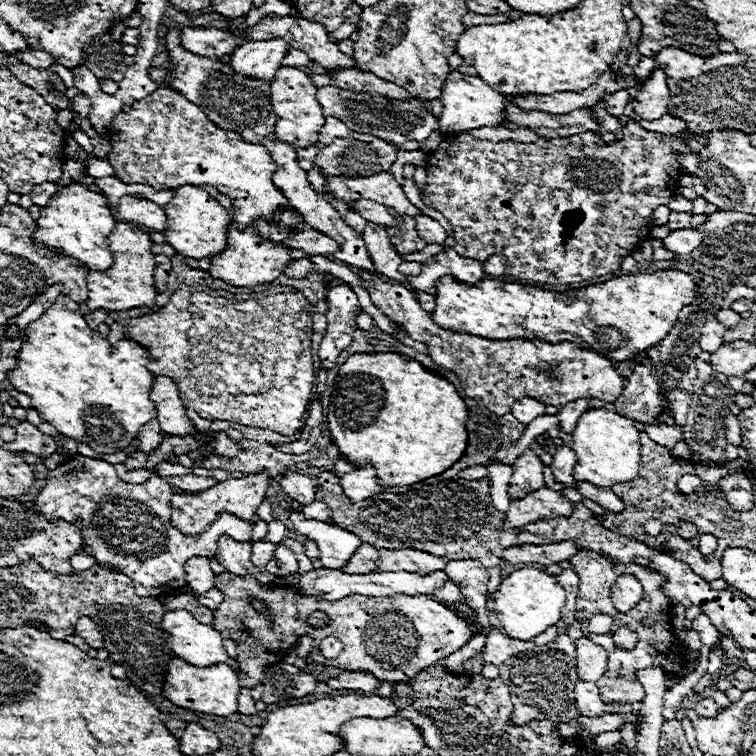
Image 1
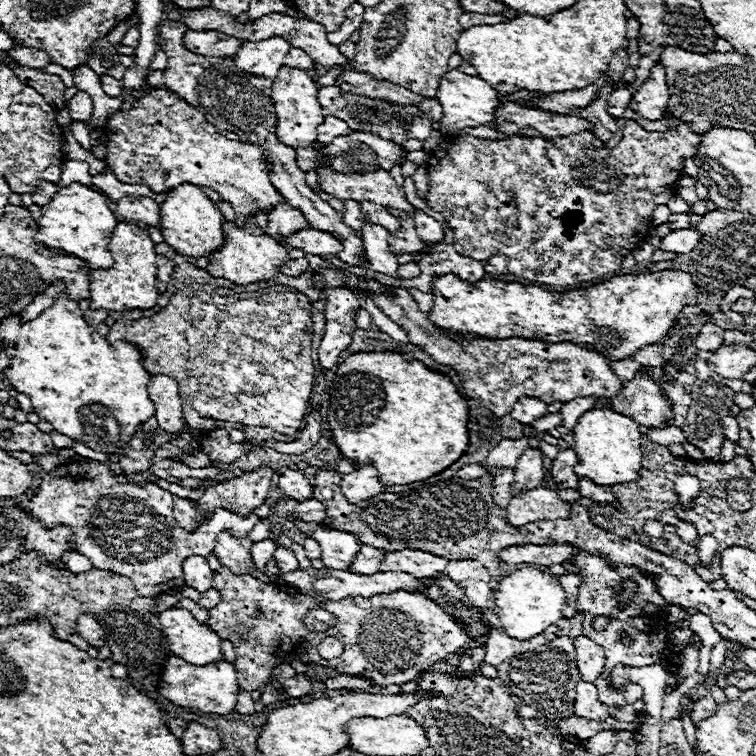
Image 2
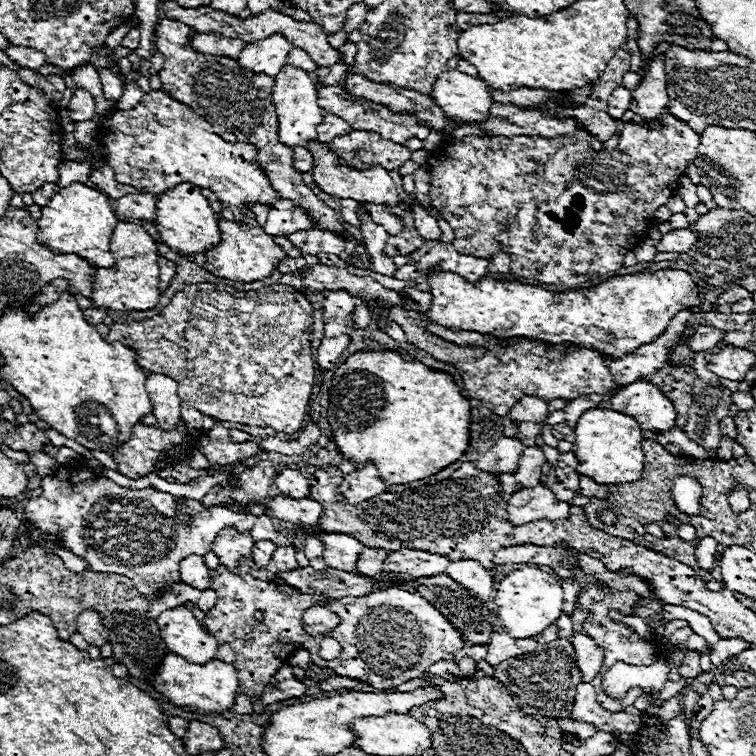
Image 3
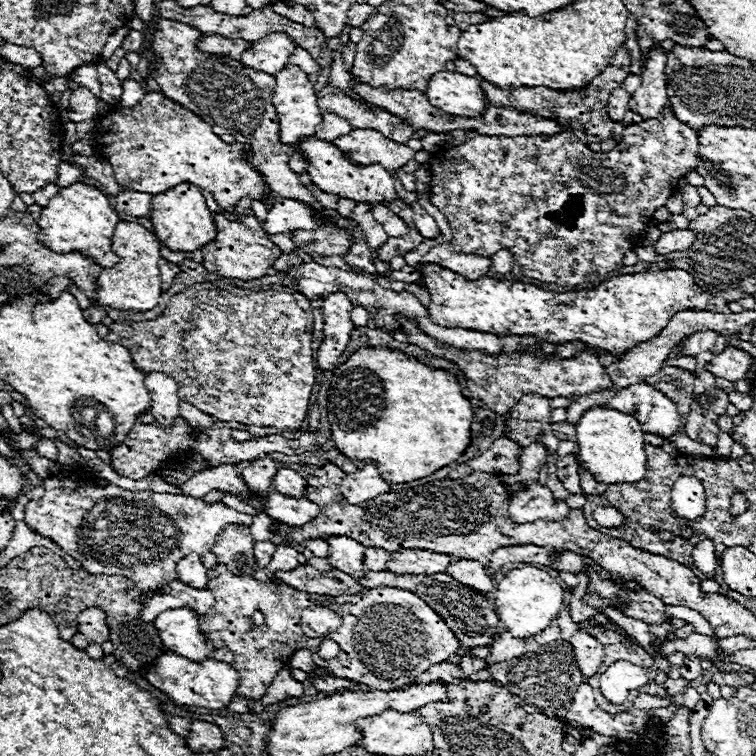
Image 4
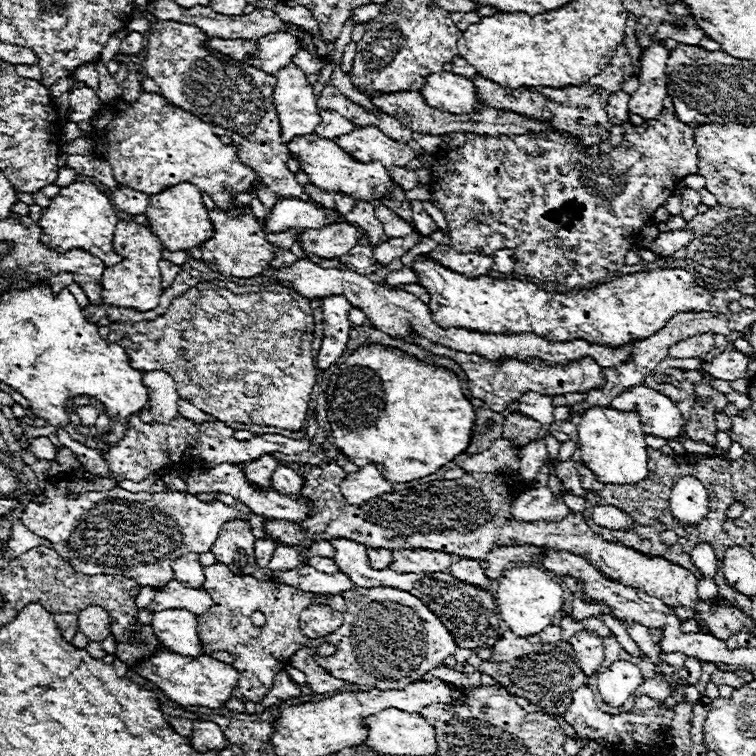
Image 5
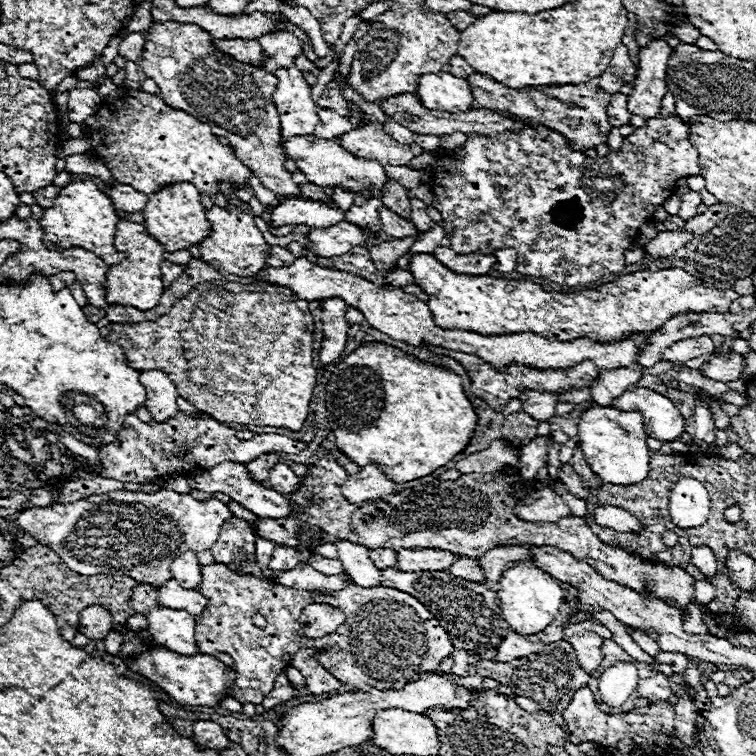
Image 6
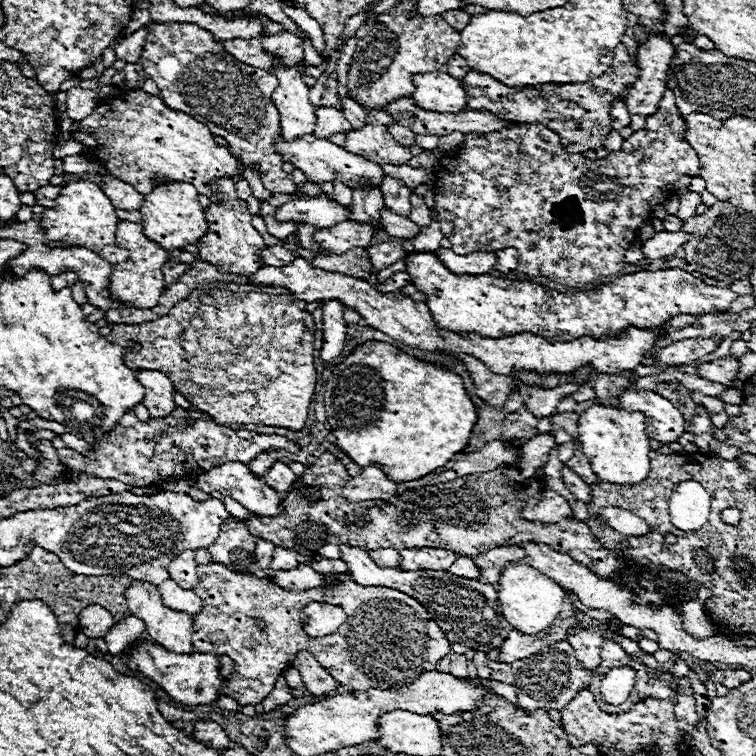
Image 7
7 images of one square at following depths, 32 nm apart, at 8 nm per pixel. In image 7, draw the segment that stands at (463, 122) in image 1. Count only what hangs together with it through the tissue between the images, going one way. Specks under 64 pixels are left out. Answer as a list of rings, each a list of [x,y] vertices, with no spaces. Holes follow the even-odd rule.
[[[422,72],[412,76],[416,90],[410,94],[412,102],[422,110],[456,114],[466,106],[466,92],[460,80],[444,72]]]

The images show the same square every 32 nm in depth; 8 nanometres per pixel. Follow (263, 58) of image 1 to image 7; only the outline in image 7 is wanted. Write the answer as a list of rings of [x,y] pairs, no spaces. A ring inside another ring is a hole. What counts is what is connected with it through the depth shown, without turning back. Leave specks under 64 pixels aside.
[[[280,30],[272,36],[262,36],[260,42],[264,50],[278,54],[284,60],[284,66],[294,66],[304,58],[304,38],[288,30]]]

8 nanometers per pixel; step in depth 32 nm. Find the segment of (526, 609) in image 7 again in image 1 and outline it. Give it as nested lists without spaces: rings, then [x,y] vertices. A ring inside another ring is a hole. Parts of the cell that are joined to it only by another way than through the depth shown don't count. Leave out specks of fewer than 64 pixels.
[[[522,568],[506,576],[494,592],[494,612],[506,634],[518,640],[532,640],[560,620],[560,610],[566,602],[566,592],[558,580],[538,568]]]

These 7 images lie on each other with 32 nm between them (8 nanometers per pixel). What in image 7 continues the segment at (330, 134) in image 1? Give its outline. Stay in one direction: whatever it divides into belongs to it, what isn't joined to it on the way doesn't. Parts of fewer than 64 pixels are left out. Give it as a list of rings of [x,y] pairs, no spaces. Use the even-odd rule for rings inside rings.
[[[334,106],[316,108],[316,128],[314,128],[316,138],[328,138],[330,134],[348,132],[348,130],[350,130],[350,124],[340,110],[336,110]]]

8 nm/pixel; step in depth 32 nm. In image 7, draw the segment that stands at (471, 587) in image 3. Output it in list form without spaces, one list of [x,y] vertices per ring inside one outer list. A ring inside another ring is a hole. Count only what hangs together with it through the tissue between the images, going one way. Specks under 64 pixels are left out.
[[[460,556],[460,558],[456,558],[456,562],[450,566],[450,570],[448,572],[452,572],[452,574],[456,574],[456,576],[464,576],[464,578],[480,578],[480,572],[478,572],[478,568],[474,566],[474,562],[470,560],[470,558],[466,558],[466,556]]]

